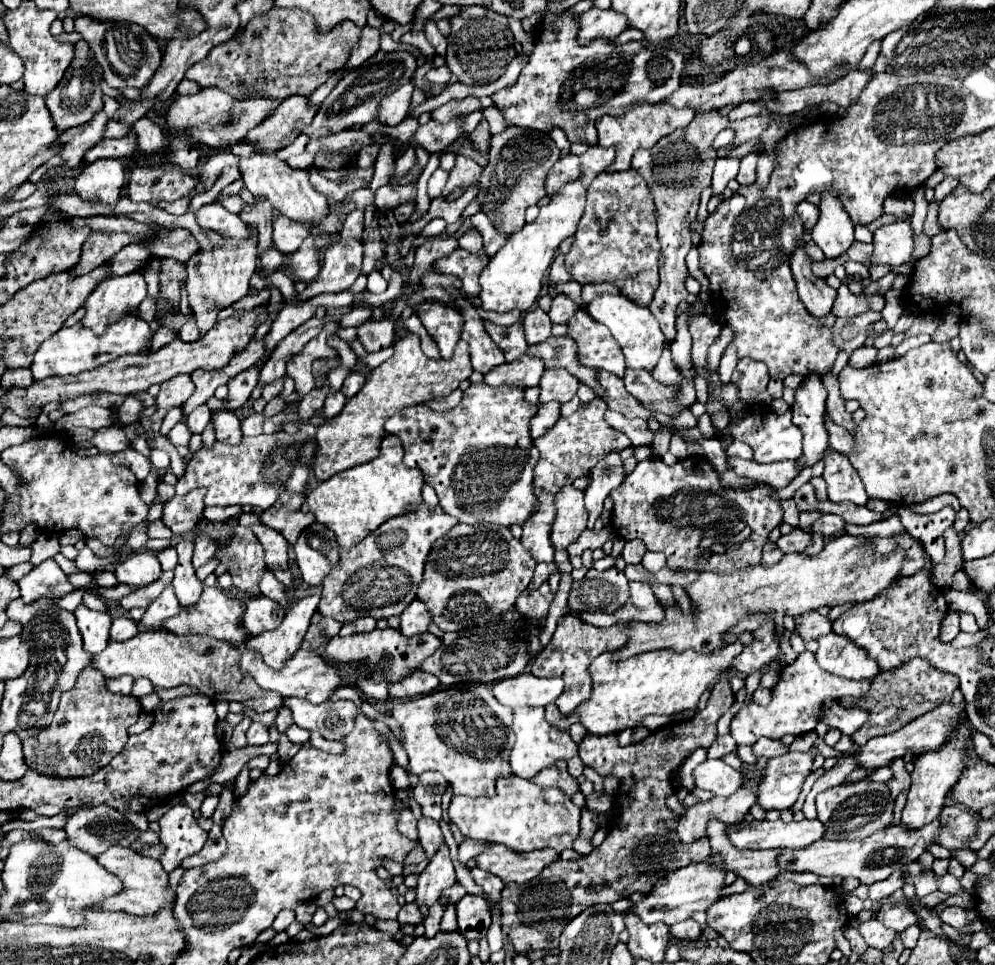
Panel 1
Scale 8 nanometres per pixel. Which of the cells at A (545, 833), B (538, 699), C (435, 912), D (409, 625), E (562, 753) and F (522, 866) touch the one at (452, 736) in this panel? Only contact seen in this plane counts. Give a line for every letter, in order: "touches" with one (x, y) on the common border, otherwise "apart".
A: touches (488, 794)
B: touches (498, 700)
C: apart
D: apart
E: touches (514, 742)
F: apart

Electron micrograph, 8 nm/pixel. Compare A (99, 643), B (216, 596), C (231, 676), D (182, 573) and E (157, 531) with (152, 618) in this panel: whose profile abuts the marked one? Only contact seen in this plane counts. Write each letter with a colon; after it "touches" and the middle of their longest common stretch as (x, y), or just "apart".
A: apart
B: touches (171, 617)
C: touches (152, 628)
D: touches (175, 596)
E: apart

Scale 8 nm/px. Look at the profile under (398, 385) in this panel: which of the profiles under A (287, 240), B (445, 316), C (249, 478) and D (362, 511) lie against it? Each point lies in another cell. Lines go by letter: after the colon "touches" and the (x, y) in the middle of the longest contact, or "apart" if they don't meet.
A: apart
B: touches (453, 351)
C: touches (313, 454)
D: touches (359, 463)

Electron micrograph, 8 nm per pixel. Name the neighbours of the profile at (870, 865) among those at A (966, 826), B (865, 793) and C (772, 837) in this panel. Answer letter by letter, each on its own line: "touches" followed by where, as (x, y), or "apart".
A: touches (936, 834)
B: touches (858, 840)
C: touches (802, 848)

